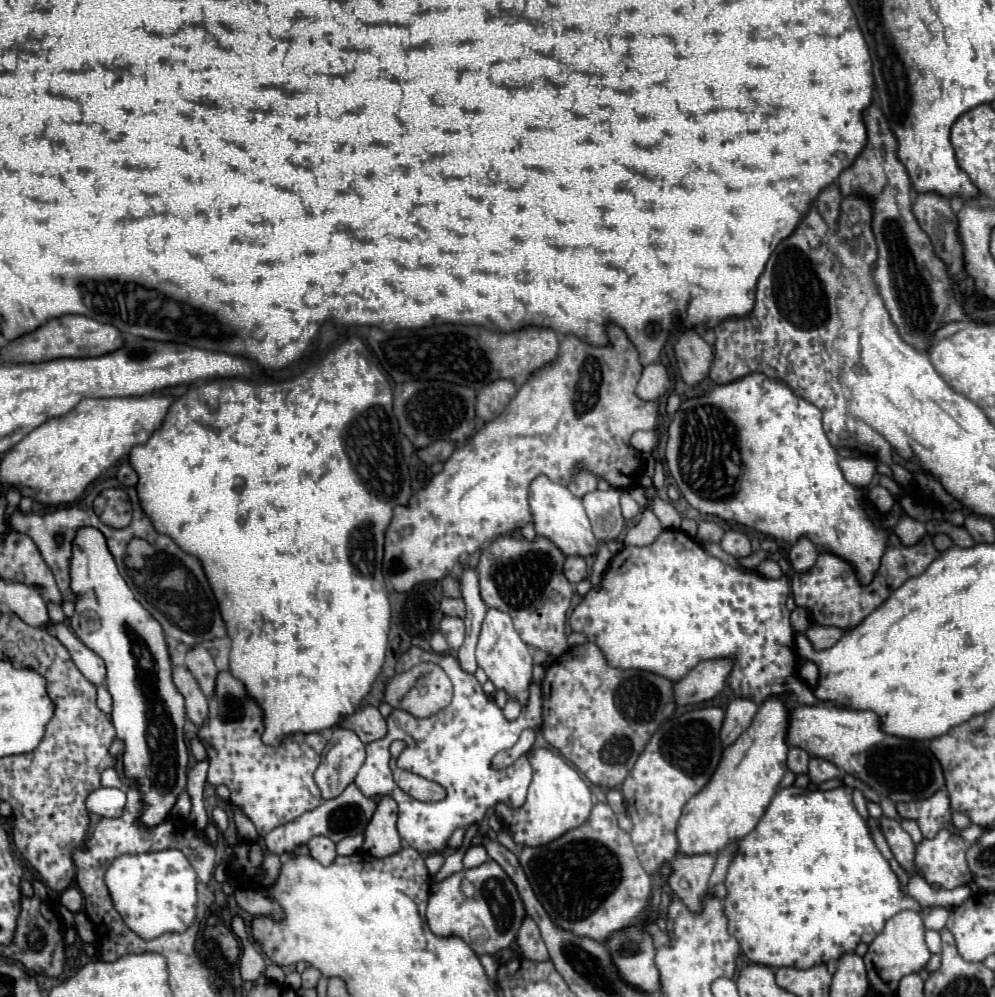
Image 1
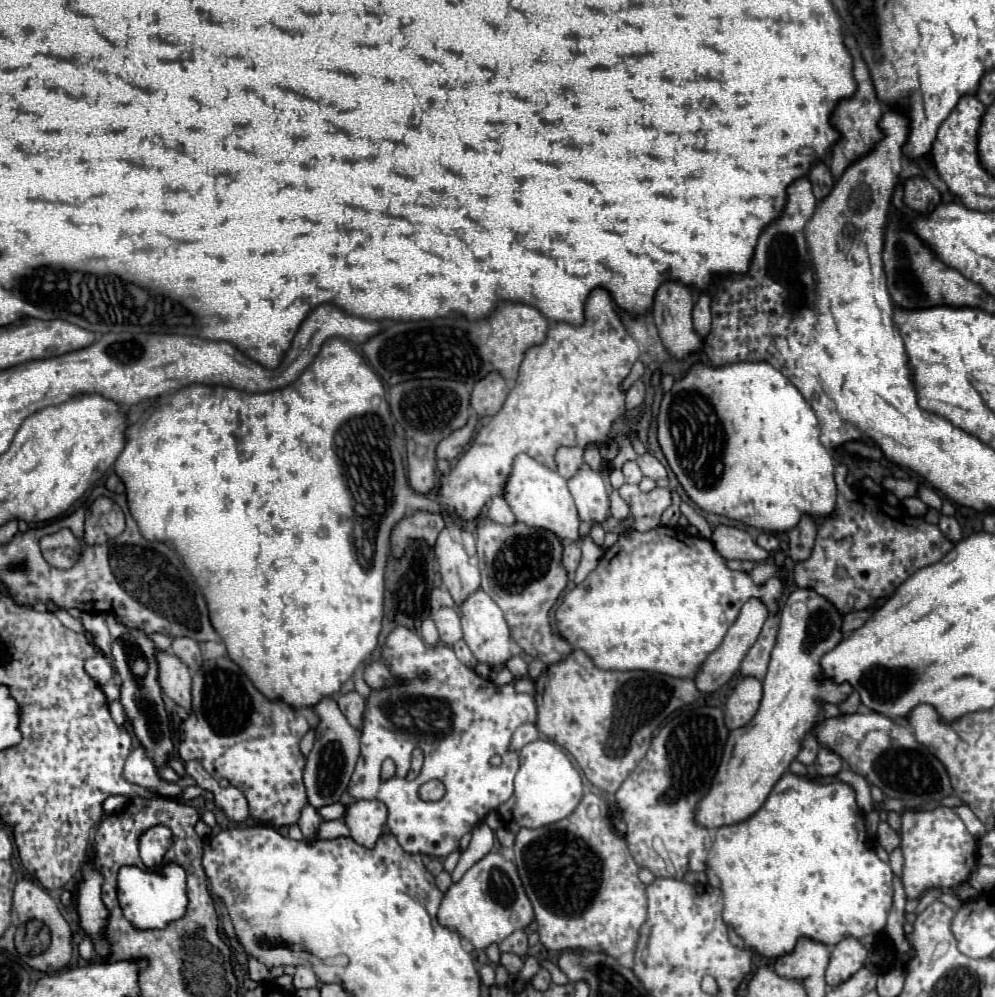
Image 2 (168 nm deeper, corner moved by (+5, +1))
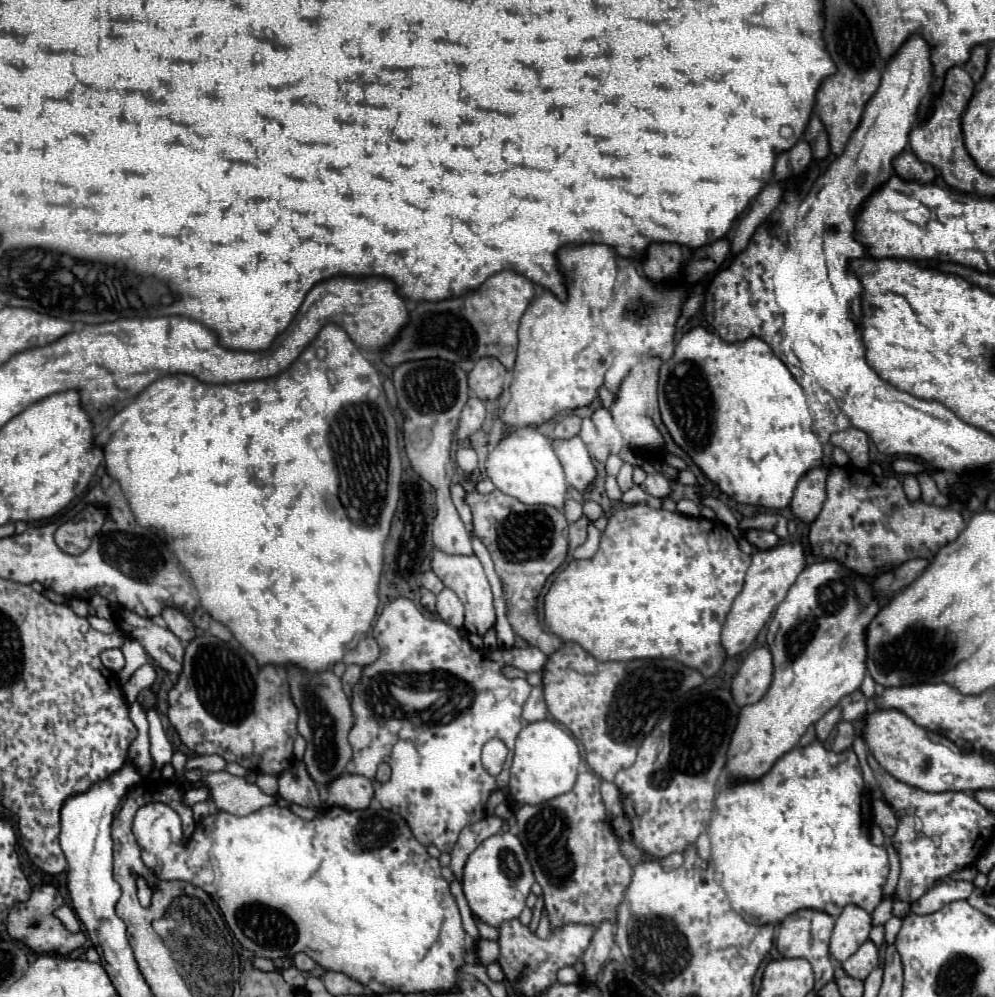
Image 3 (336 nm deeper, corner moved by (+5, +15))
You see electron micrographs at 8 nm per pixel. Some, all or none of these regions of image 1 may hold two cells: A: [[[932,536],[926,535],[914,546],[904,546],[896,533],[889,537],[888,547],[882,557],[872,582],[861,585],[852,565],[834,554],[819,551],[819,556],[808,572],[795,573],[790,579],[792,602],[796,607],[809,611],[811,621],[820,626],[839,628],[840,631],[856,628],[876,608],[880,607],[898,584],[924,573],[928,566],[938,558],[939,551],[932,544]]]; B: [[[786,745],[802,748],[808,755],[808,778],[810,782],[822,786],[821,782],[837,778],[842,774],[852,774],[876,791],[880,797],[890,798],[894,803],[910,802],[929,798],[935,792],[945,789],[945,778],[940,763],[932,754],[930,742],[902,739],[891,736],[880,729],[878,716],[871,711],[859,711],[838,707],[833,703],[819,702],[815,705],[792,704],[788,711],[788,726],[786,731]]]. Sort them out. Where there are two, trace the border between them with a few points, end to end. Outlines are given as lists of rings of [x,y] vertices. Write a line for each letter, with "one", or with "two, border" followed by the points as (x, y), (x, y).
A: one
B: two, border (811, 757), (823, 757), (831, 761), (842, 773)

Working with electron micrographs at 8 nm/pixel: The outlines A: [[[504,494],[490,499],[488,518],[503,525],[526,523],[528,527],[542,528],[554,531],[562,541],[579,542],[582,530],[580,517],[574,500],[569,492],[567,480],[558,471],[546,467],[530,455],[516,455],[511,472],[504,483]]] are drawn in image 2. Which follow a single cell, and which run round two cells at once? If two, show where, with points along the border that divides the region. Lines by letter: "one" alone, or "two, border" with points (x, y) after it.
A: two, border (502, 495), (509, 508), (517, 521)

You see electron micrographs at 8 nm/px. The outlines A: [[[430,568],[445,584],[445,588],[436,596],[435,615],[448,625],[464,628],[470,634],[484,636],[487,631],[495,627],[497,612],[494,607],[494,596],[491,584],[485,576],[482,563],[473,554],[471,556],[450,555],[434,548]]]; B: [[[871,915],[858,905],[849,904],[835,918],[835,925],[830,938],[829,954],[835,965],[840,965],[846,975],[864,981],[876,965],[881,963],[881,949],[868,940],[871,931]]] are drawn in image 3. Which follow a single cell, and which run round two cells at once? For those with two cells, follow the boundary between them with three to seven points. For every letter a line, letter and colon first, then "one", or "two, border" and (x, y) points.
A: two, border (445, 588), (448, 588), (464, 607), (463, 626)
B: two, border (867, 940), (853, 952), (839, 964)

